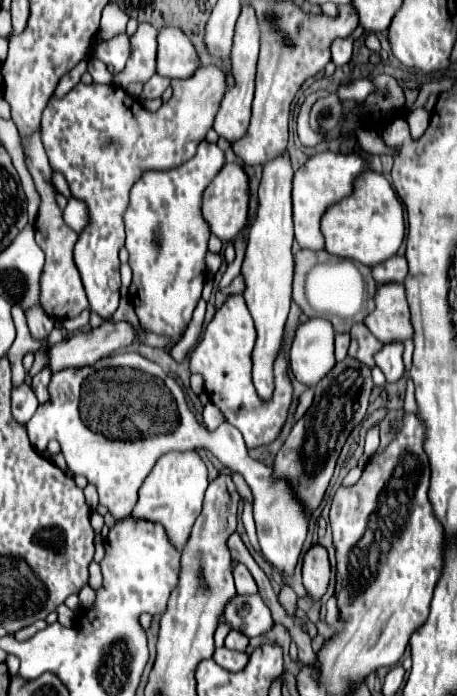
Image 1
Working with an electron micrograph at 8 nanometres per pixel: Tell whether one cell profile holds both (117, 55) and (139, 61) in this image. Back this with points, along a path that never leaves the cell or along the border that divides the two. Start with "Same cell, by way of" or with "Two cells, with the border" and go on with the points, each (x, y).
Two cells, with the border (114, 75), (121, 73), (127, 66), (127, 61), (130, 57), (129, 37)

